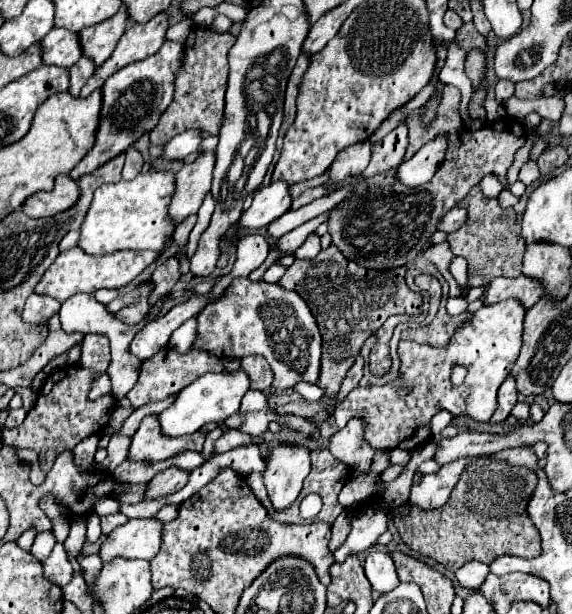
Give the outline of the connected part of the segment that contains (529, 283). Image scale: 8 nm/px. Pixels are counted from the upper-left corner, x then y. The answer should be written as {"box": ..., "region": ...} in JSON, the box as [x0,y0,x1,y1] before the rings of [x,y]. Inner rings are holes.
{"box":[485,274,545,308],"region":[[[525,274],[517,278],[497,278],[489,284],[487,288],[487,298],[485,304],[495,304],[507,298],[517,298],[525,308],[531,308],[539,296],[545,292],[545,286],[537,278],[529,278]]]}

